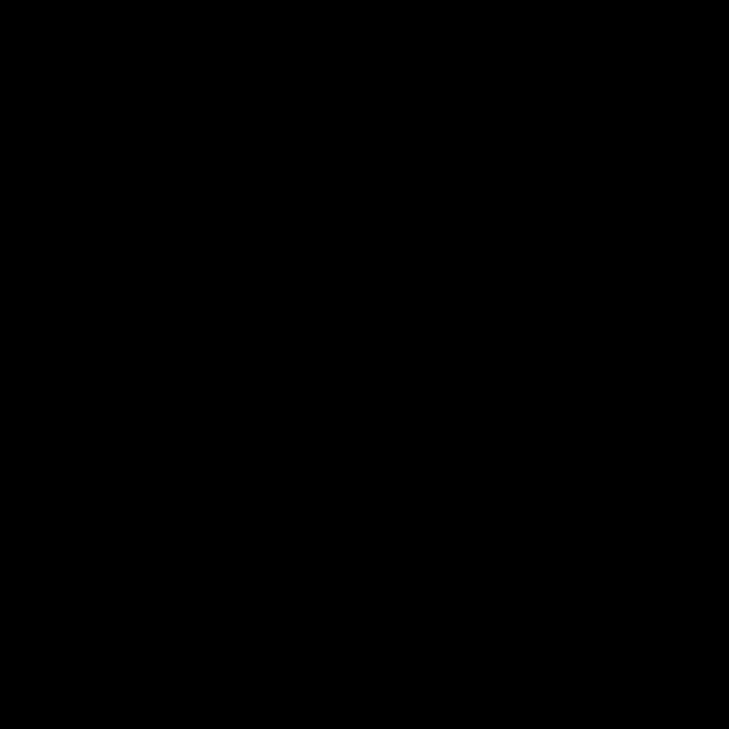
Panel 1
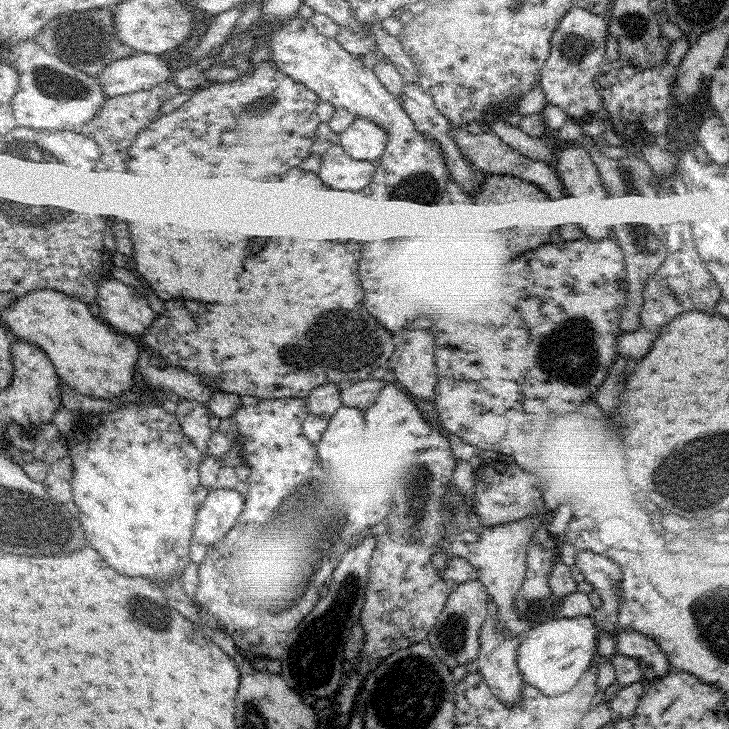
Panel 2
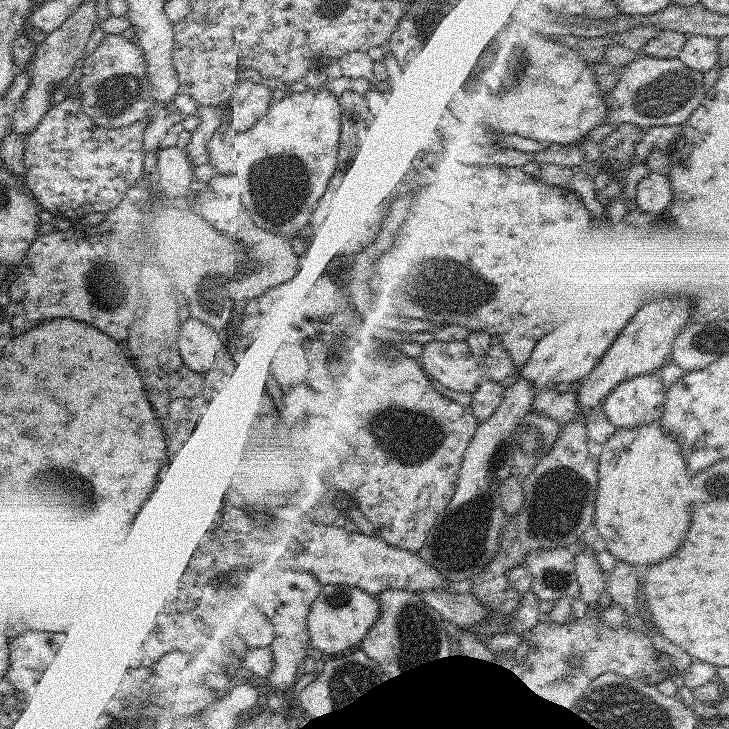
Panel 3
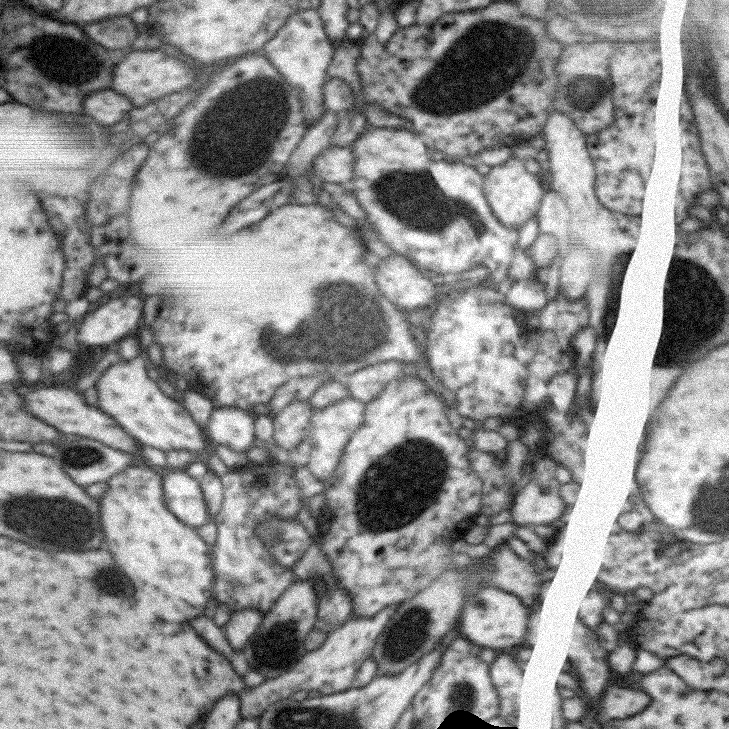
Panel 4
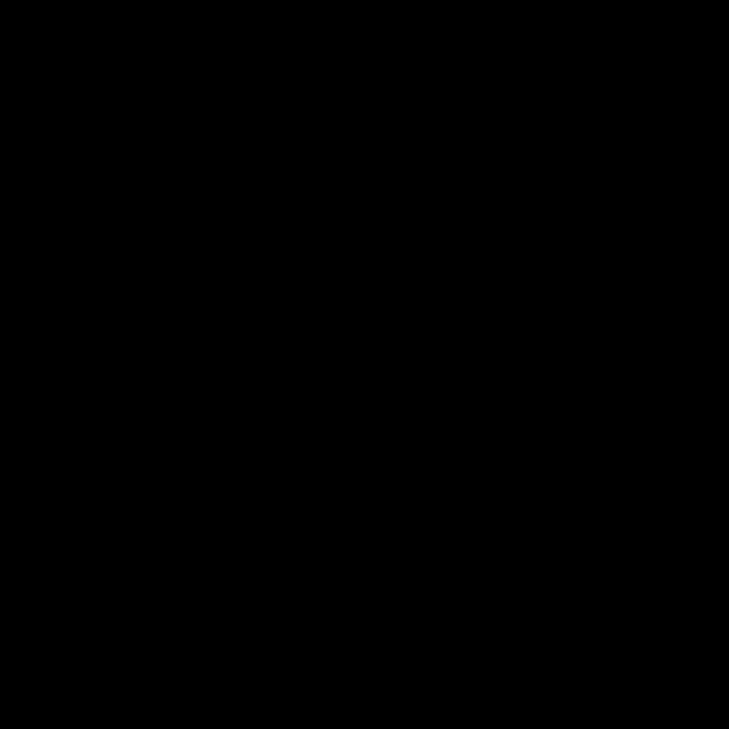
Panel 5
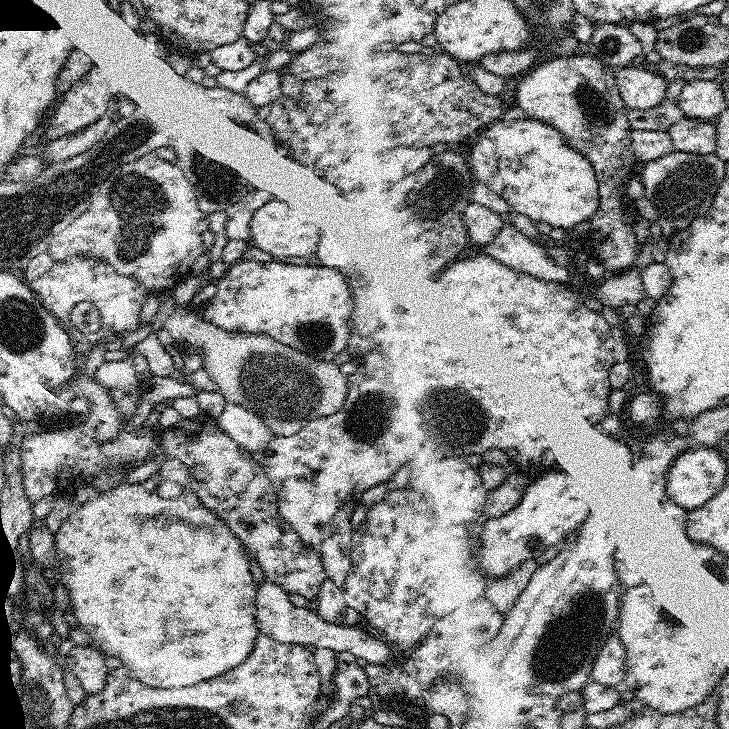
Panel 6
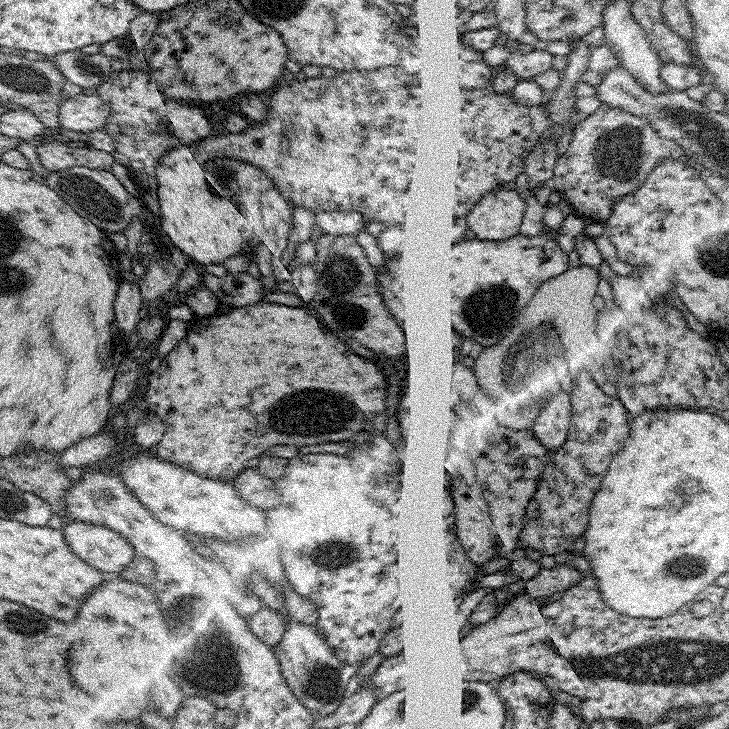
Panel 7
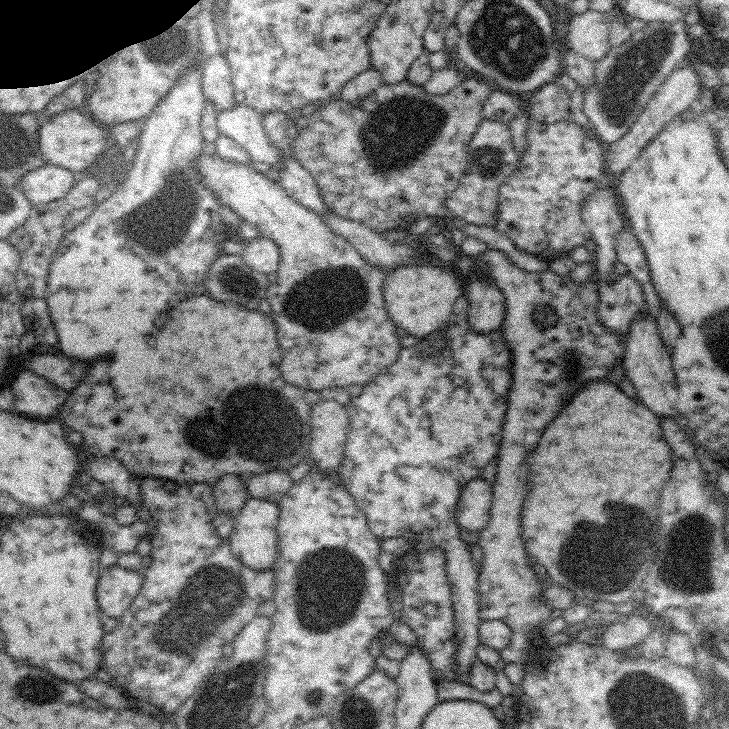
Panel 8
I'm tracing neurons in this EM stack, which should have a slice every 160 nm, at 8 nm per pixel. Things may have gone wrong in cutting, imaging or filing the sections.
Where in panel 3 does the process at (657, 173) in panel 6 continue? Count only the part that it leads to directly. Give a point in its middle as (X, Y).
(656, 93)

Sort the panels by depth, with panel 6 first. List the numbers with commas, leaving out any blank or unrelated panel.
6, 7, 3, 4, 8, 2

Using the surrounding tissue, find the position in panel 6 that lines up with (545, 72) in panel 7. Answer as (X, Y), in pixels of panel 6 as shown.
(232, 68)

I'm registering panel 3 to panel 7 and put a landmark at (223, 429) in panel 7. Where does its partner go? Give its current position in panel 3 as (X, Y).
(522, 301)

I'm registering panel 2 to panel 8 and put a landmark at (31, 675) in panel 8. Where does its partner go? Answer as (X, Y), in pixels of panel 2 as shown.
(130, 593)

